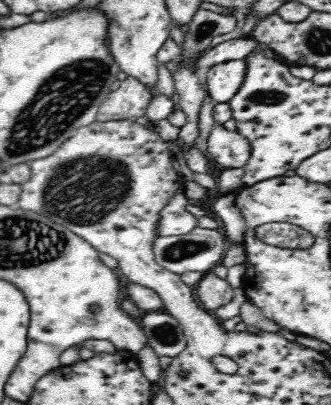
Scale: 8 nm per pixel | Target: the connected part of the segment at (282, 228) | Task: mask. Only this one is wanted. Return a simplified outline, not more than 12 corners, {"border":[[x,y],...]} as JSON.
{"border":[[288,222],[257,227],[259,240],[290,250],[308,250],[315,237]]}

